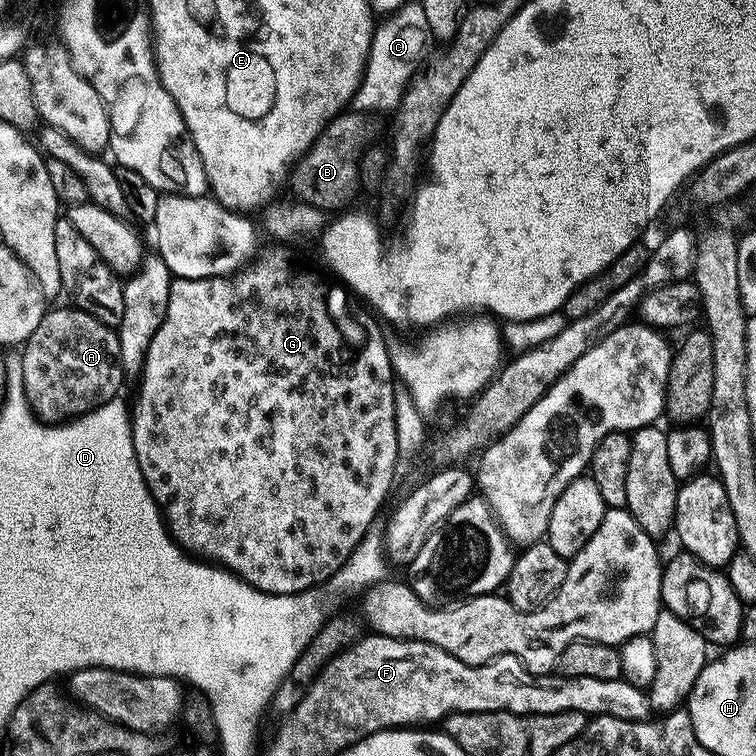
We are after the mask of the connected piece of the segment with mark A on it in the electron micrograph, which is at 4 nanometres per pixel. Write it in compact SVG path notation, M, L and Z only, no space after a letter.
M69 306L69 308L52 308L45 311L38 330L22 345L24 353L18 356L22 370L22 386L33 414L46 424L61 424L85 416L94 408L101 408L106 402L121 395L120 387L124 384L126 373L120 364L120 337L117 329L98 322L89 312Z

